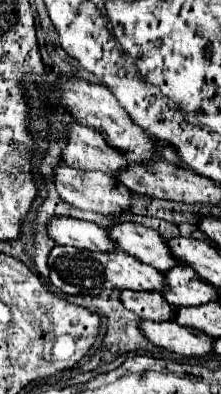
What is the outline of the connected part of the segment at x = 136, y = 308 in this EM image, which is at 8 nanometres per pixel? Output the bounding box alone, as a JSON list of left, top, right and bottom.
[120,289,174,321]

